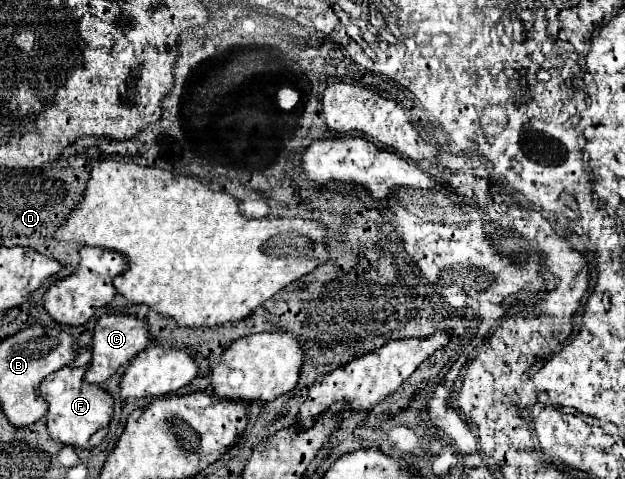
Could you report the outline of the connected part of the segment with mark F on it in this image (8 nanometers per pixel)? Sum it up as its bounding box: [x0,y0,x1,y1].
[40,367,112,449]

